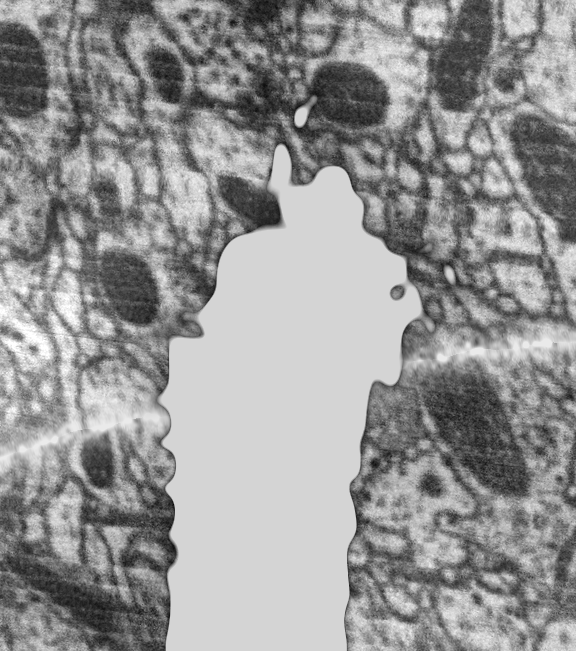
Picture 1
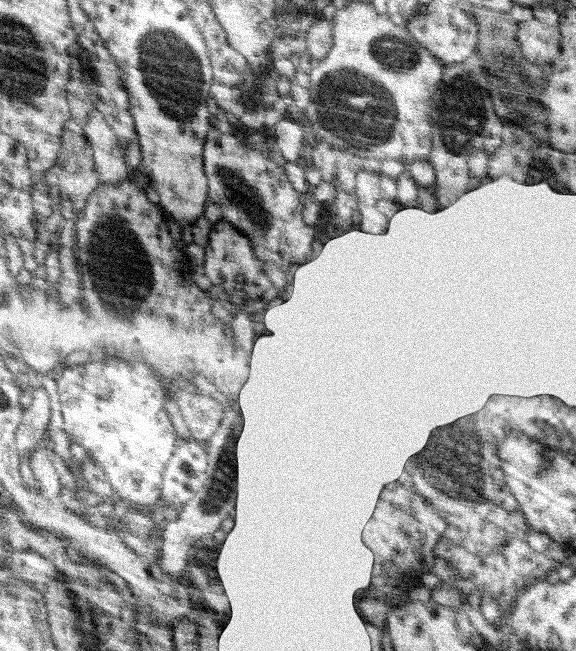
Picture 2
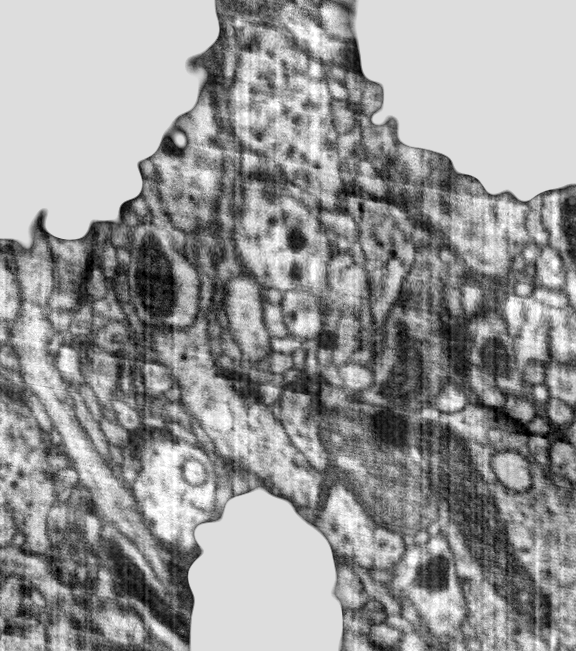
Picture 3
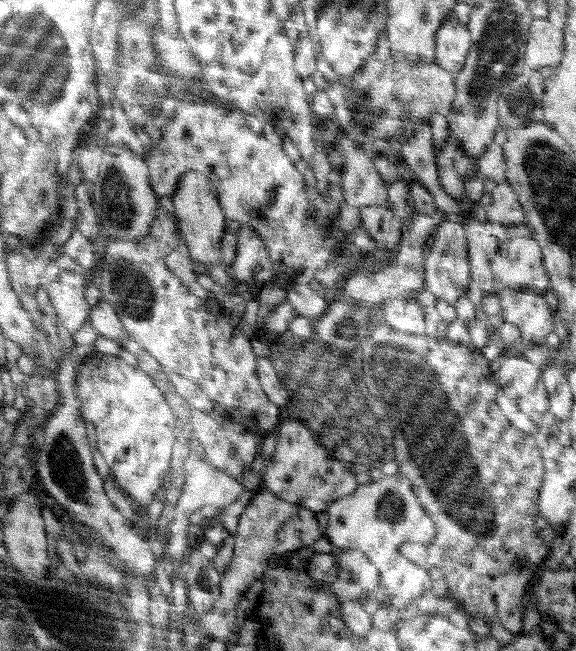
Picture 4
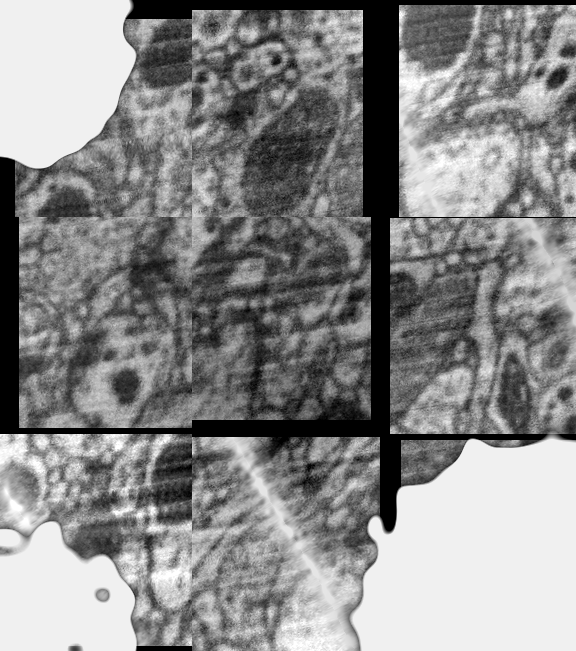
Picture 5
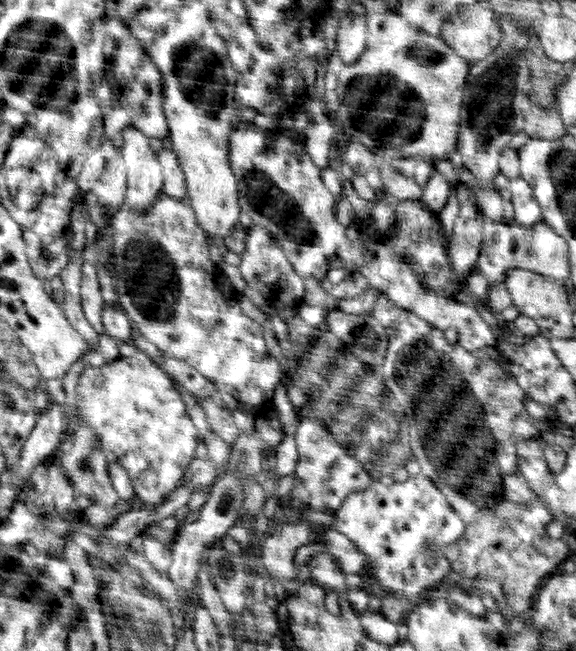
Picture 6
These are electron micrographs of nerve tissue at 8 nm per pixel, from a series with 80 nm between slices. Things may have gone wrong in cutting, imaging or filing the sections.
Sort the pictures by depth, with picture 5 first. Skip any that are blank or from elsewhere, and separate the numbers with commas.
5, 2, 6, 1, 4, 3

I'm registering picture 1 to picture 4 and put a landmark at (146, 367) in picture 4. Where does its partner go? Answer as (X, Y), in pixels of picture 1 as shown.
(150, 368)

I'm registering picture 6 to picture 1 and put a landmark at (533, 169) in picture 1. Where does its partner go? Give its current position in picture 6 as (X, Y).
(562, 195)

